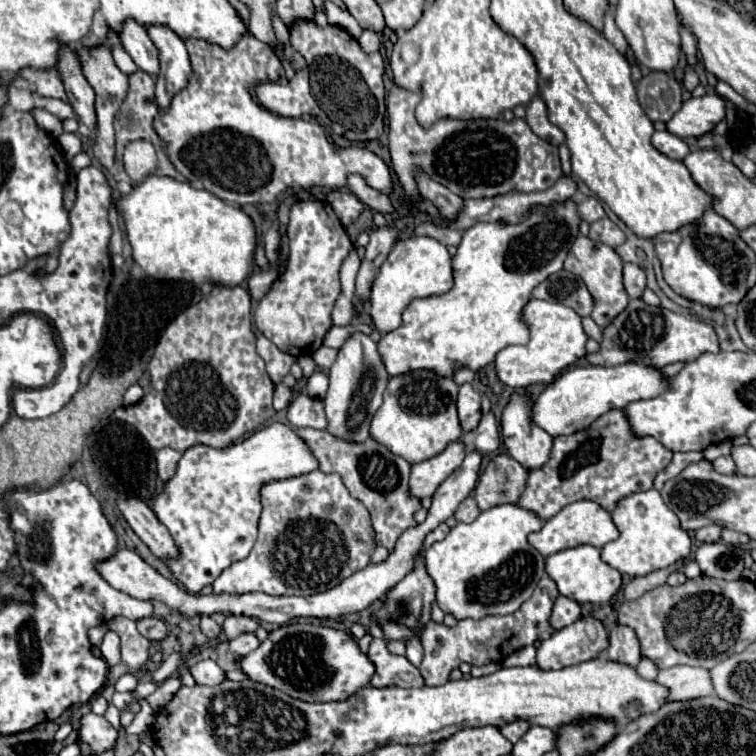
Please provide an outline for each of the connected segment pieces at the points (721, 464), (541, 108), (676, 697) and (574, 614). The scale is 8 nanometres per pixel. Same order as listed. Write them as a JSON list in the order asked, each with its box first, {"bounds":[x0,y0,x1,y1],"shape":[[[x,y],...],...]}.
[{"bounds":[712,457,736,475],"shape":[[[718,457],[716,461],[712,461],[712,465],[714,465],[714,469],[716,469],[718,473],[724,473],[724,475],[736,473],[736,465],[734,465],[732,457]]]},{"bounds":[526,95,564,145],"shape":[[[538,95],[526,107],[526,123],[532,127],[534,133],[538,133],[538,137],[546,139],[548,143],[552,143],[552,145],[564,143],[564,133],[556,125],[552,125],[548,121],[546,105],[544,105],[544,101]]]},{"bounds":[654,665,714,701],"shape":[[[676,665],[670,669],[662,669],[658,671],[658,677],[654,681],[668,687],[670,693],[666,701],[688,701],[714,693],[708,671],[700,667]]]},{"bounds":[550,595,582,631],"shape":[[[560,595],[554,603],[554,609],[552,609],[552,615],[550,615],[550,625],[558,631],[558,629],[578,621],[580,615],[582,615],[582,607],[576,601]]]}]

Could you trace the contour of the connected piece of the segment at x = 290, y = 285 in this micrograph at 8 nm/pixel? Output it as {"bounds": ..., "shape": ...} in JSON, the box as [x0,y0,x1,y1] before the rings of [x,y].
{"bounds":[254,201,352,357],"shape":[[[298,201],[290,207],[290,255],[286,271],[274,281],[254,311],[254,323],[278,349],[294,357],[312,355],[332,327],[332,307],[340,295],[340,265],[352,249],[342,223],[328,203]]]}

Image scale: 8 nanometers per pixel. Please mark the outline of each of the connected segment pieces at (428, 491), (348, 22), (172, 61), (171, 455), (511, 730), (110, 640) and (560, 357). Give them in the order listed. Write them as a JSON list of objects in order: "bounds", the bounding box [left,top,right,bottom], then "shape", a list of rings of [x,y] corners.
[{"bounds":[410,441,464,499],"shape":[[[454,441],[440,455],[412,465],[410,495],[414,495],[416,499],[432,497],[438,485],[462,463],[464,457],[464,445],[460,441]]]},{"bounds":[326,1,362,39],"shape":[[[326,1],[326,15],[328,15],[328,23],[330,25],[338,25],[342,27],[344,31],[348,31],[354,39],[358,39],[362,35],[362,27],[356,23],[356,19],[342,7],[338,7],[336,3],[332,1]]]},{"bounds":[148,27,190,109],"shape":[[[148,27],[148,35],[160,51],[160,75],[156,83],[156,101],[166,109],[172,97],[186,87],[190,79],[190,57],[186,45],[168,27]]]},{"bounds":[156,447,182,481],"shape":[[[164,447],[164,449],[158,449],[156,451],[156,461],[158,461],[158,475],[162,481],[170,479],[170,475],[174,475],[174,467],[178,463],[178,459],[182,457],[180,451],[174,451],[170,447]]]},{"bounds":[500,721,528,743],"shape":[[[514,721],[514,723],[508,723],[504,727],[500,727],[500,733],[510,741],[510,743],[516,743],[526,731],[528,731],[528,723],[526,721]]]},{"bounds":[100,631,120,665],"shape":[[[108,631],[102,645],[100,645],[102,657],[106,659],[108,665],[116,665],[120,663],[120,637],[114,631]]]},{"bounds":[496,299,586,387],"shape":[[[530,299],[522,309],[522,321],[530,329],[530,341],[526,345],[512,345],[496,355],[498,379],[508,387],[528,387],[534,383],[552,383],[552,379],[586,355],[586,333],[582,329],[580,315],[560,303]]]}]

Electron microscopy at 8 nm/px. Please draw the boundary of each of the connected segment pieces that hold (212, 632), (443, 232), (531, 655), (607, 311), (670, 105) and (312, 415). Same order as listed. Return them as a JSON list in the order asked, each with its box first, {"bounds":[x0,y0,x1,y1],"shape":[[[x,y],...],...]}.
[{"bounds":[200,615,220,639],"shape":[[[204,615],[204,617],[200,619],[200,629],[202,629],[202,633],[204,633],[208,639],[216,639],[218,633],[220,633],[220,625],[218,625],[212,617],[208,617],[208,615]]]},{"bounds":[416,221,462,245],"shape":[[[426,221],[426,223],[422,223],[422,225],[418,225],[418,229],[416,229],[416,233],[418,235],[428,235],[428,237],[434,237],[434,239],[438,239],[442,245],[458,245],[460,243],[460,239],[462,239],[462,231],[458,231],[458,229],[452,229],[452,227],[446,227],[446,225],[436,225],[436,223],[432,223],[432,221]]]},{"bounds":[502,645,536,667],"shape":[[[533,645],[526,646],[510,656],[503,659],[502,665],[504,667],[525,667],[533,665],[536,657],[536,648]]]},{"bounds":[564,235,628,327],"shape":[[[578,235],[578,239],[574,239],[574,243],[568,251],[564,269],[578,275],[586,283],[586,287],[594,299],[594,309],[592,309],[590,317],[596,321],[598,327],[606,327],[618,313],[622,313],[626,309],[628,295],[622,285],[622,259],[612,247],[606,247],[604,243],[594,243],[592,239]]]},{"bounds":[636,71,682,121],"shape":[[[652,71],[636,85],[638,101],[650,121],[670,121],[682,107],[682,85],[664,71]]]},{"bounds":[286,395,326,429],"shape":[[[298,395],[290,405],[286,413],[292,427],[314,427],[314,429],[326,429],[326,415],[324,415],[324,403],[320,399],[312,399],[308,395]]]}]

